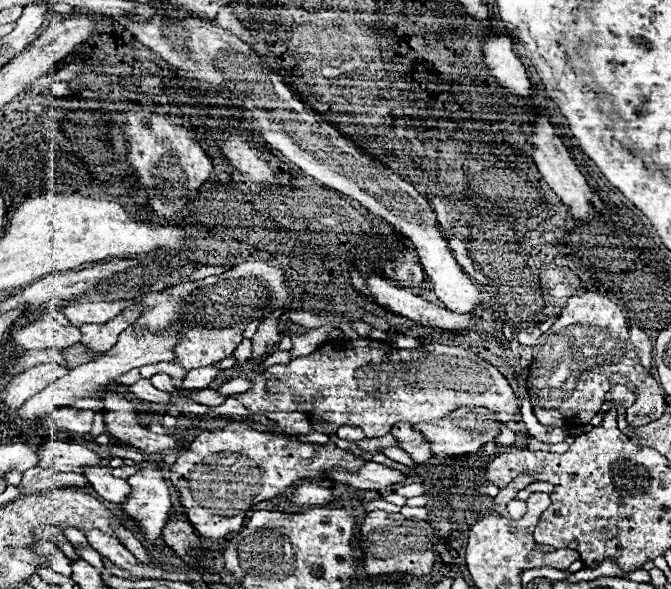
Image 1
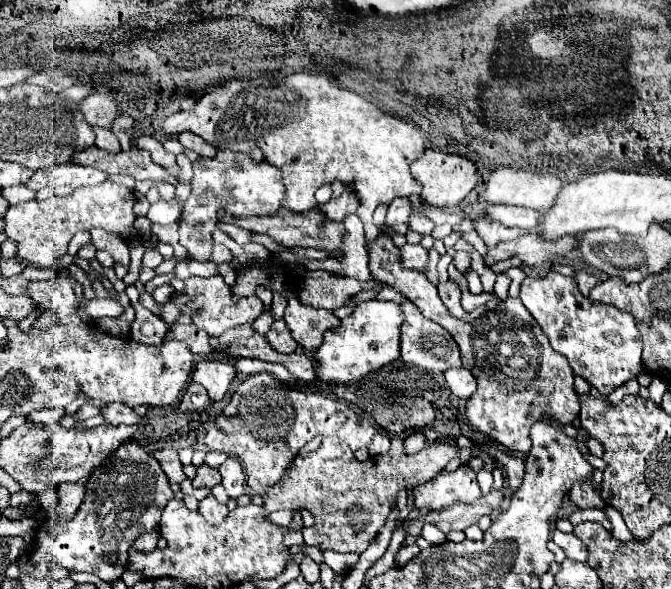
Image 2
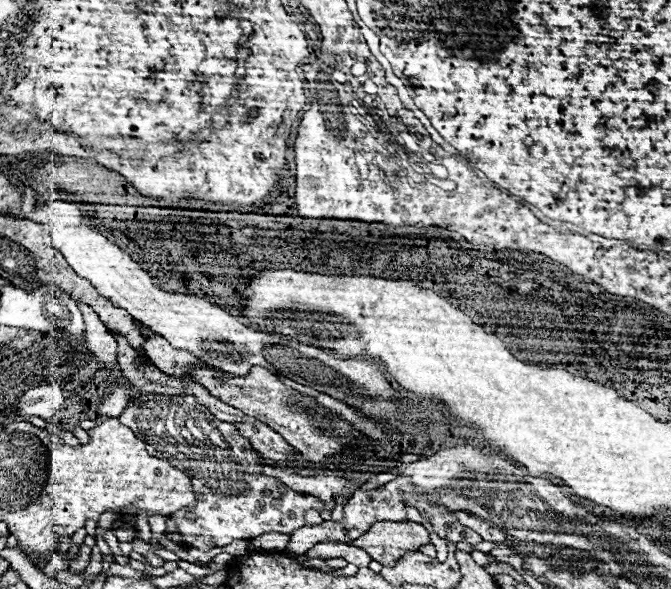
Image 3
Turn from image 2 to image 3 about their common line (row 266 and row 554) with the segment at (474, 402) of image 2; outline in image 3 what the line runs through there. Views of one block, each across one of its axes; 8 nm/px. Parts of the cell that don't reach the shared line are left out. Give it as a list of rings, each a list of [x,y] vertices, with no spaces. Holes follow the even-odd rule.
[[[378,522],[368,534],[352,542],[352,546],[364,548],[382,566],[396,566],[404,554],[426,544],[430,544],[430,532],[414,522]]]

